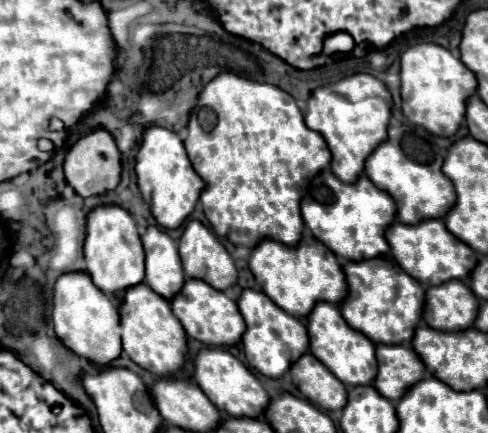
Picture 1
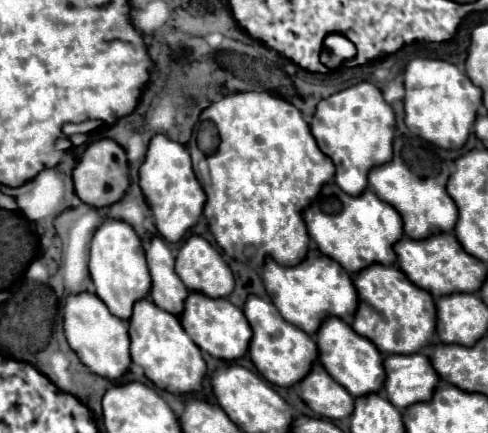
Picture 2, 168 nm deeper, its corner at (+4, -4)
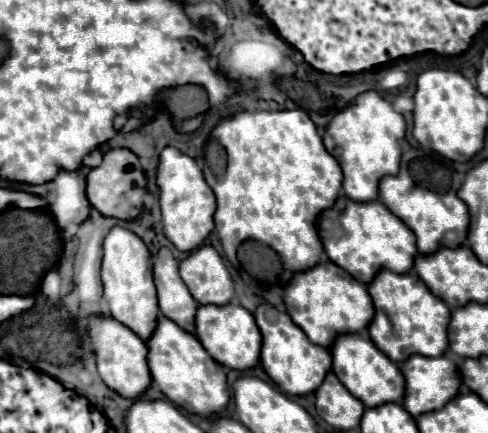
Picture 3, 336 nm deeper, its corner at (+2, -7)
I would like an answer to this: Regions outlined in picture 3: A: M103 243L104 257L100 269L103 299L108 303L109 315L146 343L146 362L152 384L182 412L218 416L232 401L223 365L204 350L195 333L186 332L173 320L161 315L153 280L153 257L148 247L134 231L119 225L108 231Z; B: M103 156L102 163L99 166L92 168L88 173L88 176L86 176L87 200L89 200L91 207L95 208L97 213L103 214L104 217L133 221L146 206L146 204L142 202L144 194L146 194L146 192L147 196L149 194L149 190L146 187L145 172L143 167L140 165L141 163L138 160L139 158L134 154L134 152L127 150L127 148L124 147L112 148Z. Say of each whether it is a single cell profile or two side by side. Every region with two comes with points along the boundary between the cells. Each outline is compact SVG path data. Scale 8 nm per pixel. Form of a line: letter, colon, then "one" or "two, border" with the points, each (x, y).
A: two, border (160, 315), (155, 319), (155, 325), (145, 342)
B: one

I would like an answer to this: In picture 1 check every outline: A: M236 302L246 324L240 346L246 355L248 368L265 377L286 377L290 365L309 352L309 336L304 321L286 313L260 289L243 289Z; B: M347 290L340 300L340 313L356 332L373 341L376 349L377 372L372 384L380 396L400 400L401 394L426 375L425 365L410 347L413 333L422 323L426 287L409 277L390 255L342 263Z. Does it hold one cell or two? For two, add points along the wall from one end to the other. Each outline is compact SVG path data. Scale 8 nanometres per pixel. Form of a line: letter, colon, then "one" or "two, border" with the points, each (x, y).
A: one
B: two, border (375, 344), (383, 342), (393, 344), (406, 343), (409, 345)

